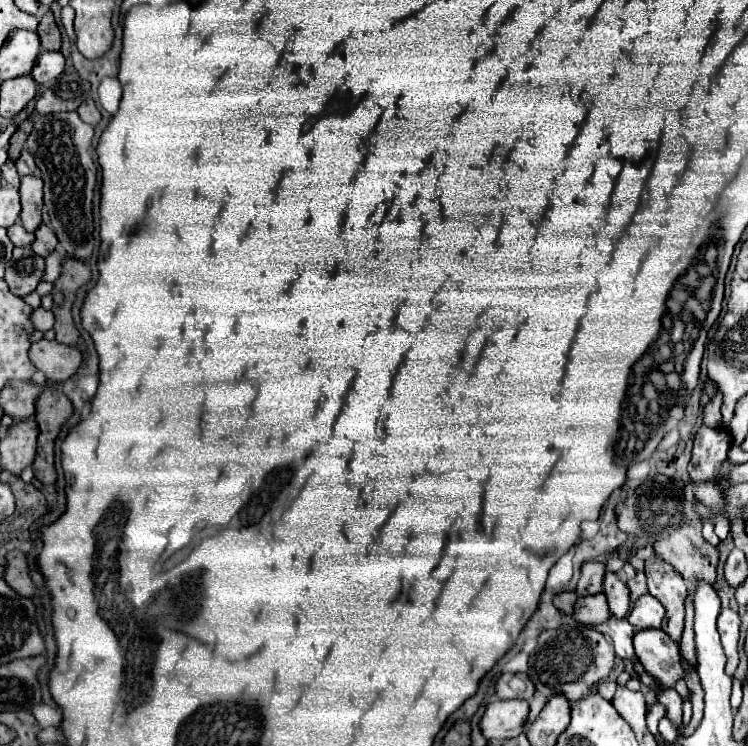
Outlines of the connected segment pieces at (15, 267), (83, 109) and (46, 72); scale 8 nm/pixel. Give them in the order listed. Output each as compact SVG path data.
M14 248L12 262L6 270L6 282L16 296L26 296L36 290L44 276L44 258L34 254L34 250L28 248Z
M94 100L84 102L84 104L78 108L78 114L80 114L80 118L82 118L86 124L90 124L90 126L96 126L96 124L100 122L100 118L102 118L102 114L98 112Z
M40 52L38 56L38 62L32 70L32 78L38 82L38 84L46 84L54 78L58 78L64 70L64 56L62 52Z

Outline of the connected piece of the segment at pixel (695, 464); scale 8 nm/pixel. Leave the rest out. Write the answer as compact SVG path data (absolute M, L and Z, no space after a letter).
M700 426L694 438L694 452L688 464L688 474L694 482L716 480L722 462L726 462L726 454L732 446L732 440L724 428L708 428Z

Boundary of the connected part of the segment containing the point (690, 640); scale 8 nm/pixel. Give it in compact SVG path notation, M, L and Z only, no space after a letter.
M686 602L686 628L680 642L680 654L688 662L688 666L696 666L694 650L696 648L694 648L694 630L692 630L692 602Z

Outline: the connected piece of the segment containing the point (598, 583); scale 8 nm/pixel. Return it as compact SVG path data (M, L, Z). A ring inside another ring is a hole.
M586 562L582 566L580 580L576 586L578 598L602 592L602 580L604 580L604 564L602 562Z

